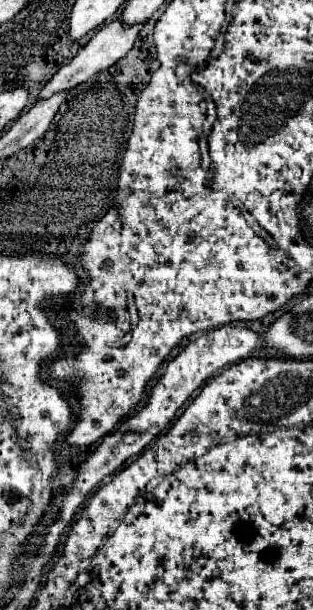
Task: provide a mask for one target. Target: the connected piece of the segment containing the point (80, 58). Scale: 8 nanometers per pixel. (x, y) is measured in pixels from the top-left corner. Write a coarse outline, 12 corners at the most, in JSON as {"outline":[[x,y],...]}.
{"outline":[[142,25],[104,27],[42,87],[72,91],[132,49]]}

